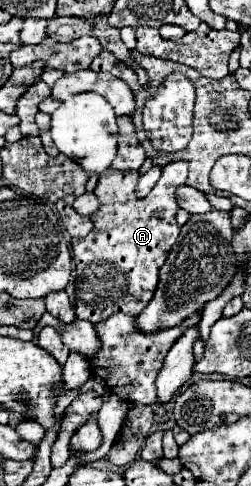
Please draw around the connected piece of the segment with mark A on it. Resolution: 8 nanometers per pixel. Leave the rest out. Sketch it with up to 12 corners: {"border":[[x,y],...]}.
{"border":[[173,161],[145,199],[139,173],[97,183],[73,239],[75,315],[139,315],[177,241]]}

